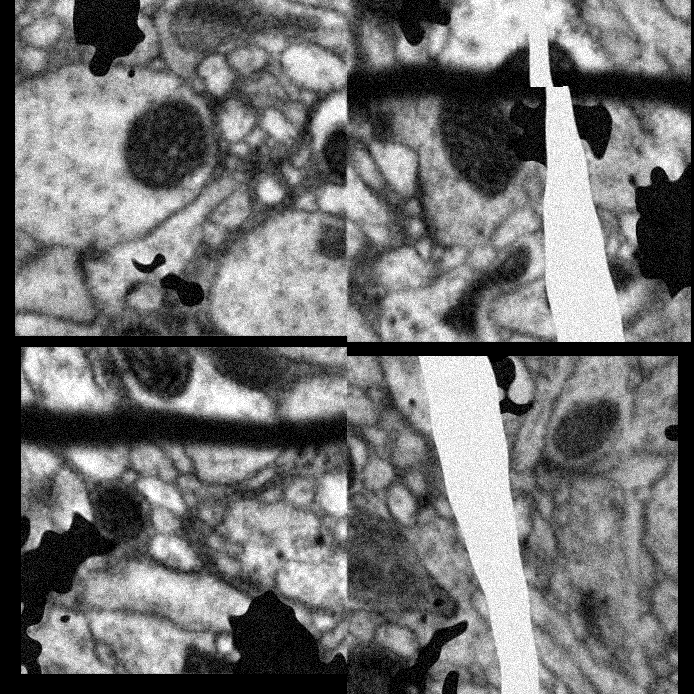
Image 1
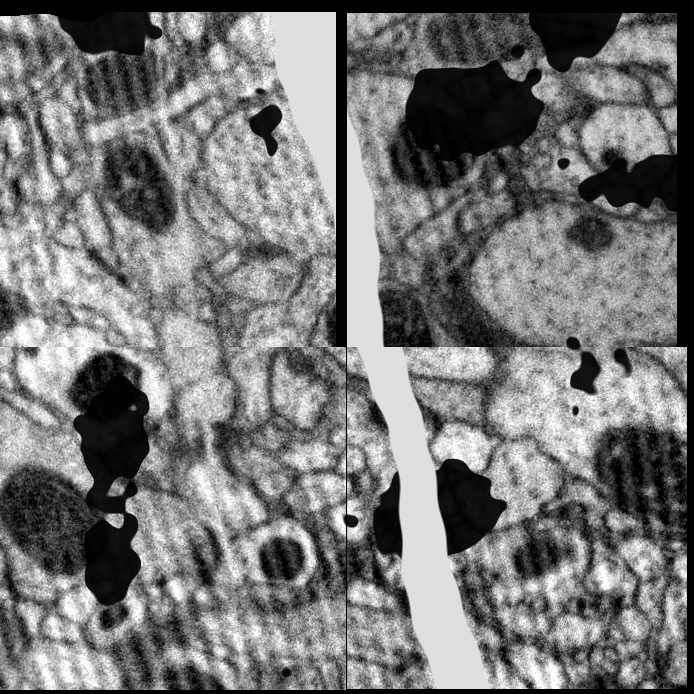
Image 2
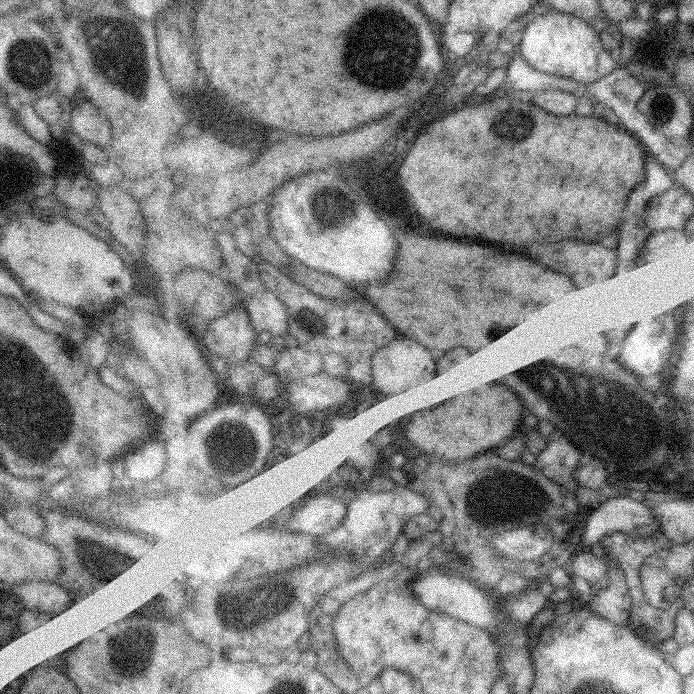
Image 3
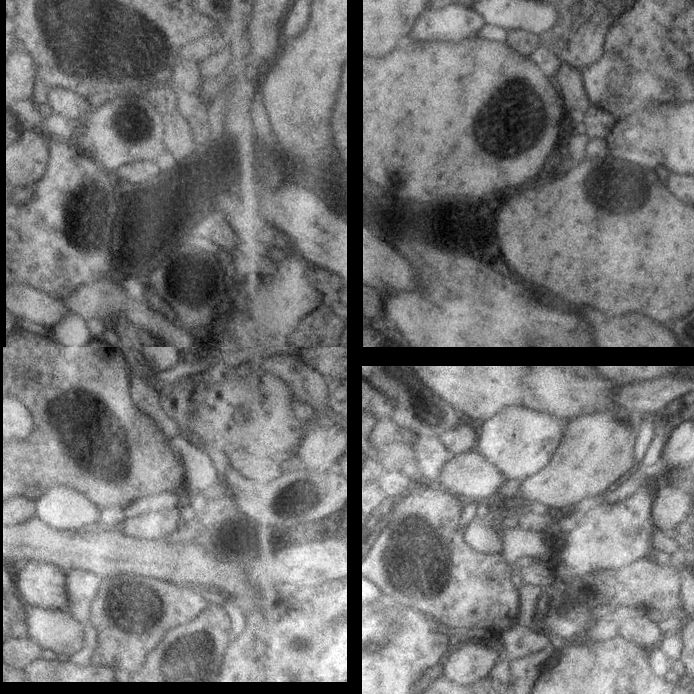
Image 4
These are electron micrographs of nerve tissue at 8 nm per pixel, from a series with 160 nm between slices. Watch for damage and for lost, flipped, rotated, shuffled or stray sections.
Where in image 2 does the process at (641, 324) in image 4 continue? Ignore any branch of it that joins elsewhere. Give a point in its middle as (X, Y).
(681, 351)

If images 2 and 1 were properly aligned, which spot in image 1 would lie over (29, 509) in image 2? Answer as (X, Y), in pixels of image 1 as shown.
(457, 118)

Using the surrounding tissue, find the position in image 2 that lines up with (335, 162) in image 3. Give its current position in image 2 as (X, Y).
(400, 267)

